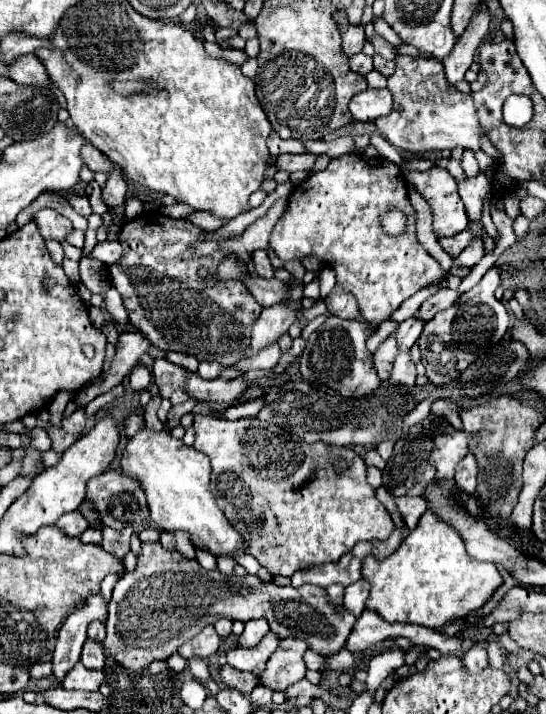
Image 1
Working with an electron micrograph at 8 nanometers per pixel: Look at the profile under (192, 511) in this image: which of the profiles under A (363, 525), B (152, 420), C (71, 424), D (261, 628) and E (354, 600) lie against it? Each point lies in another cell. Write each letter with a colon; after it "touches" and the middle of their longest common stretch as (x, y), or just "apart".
A: touches (216, 501)
B: touches (154, 429)
C: apart
D: apart
E: apart

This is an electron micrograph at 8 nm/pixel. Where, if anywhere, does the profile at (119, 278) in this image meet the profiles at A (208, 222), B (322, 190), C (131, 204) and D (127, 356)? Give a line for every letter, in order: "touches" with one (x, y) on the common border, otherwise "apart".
A: touches (196, 224)
B: touches (277, 221)
C: touches (136, 217)
D: touches (144, 335)

